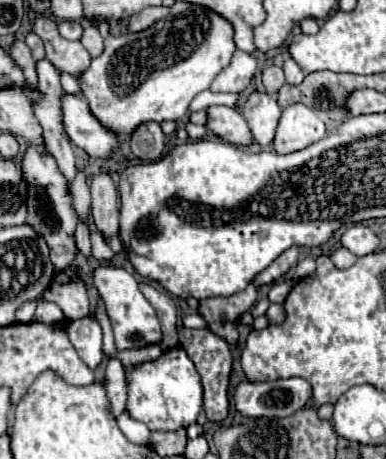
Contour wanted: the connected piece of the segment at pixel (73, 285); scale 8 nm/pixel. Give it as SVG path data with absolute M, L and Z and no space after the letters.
M78 274L74 278L70 278L68 282L64 282L64 284L58 284L58 282L52 280L48 284L48 288L44 290L42 300L56 302L62 308L62 312L68 320L84 318L84 316L88 316L88 310L90 310L86 284L80 280Z

